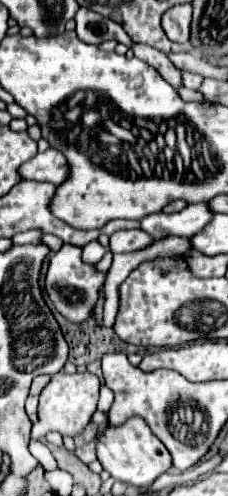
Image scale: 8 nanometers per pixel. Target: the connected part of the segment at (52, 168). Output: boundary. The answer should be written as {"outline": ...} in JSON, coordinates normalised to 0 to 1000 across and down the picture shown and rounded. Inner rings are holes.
{"outline":[[[219,296],[211,304],[167,308],[132,325],[114,325],[96,341],[79,341],[79,349],[96,349],[96,361],[114,365],[211,365],[263,373],[298,353],[298,333],[281,313]]]}

